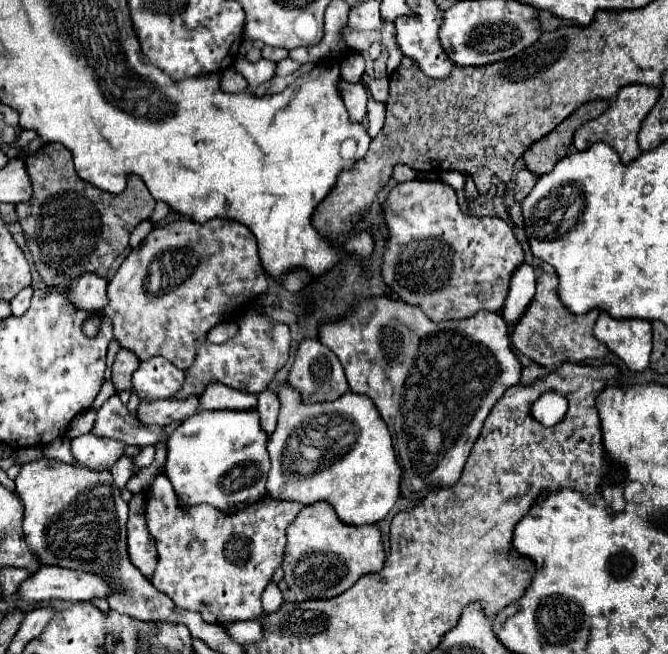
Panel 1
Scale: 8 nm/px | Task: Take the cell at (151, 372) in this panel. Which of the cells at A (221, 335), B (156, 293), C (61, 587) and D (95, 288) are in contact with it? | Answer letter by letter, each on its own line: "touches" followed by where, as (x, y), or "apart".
A: apart
B: touches (165, 359)
C: apart
D: apart

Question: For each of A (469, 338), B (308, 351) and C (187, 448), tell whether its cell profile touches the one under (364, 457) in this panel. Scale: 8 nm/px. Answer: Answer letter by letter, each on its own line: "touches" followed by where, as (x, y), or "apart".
A: touches (386, 426)
B: touches (313, 402)
C: touches (269, 466)

